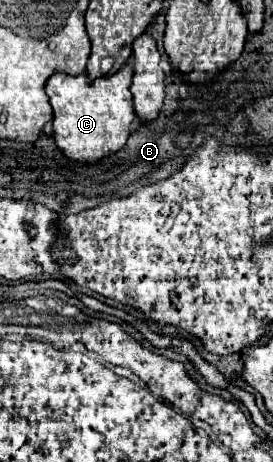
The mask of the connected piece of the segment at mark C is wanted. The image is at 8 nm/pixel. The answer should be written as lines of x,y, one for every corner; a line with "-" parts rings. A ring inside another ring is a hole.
125,64
119,72
95,78
93,82
89,82
87,72
77,76
59,72
47,80
47,96
53,106
53,138
67,158
77,162
97,162
125,146
135,118
129,92
131,78
133,66

